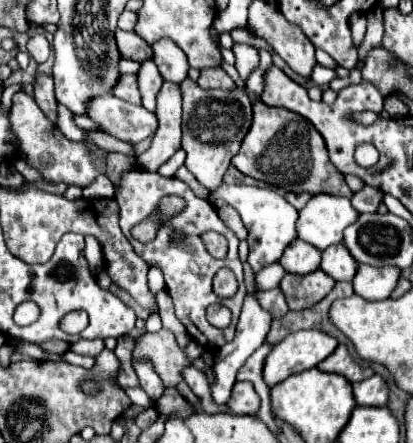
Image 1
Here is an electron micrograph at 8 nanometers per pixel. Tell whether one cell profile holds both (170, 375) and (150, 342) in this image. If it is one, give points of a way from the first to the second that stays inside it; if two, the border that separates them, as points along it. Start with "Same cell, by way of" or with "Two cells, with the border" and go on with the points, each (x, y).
Same cell, by way of (163, 357)

